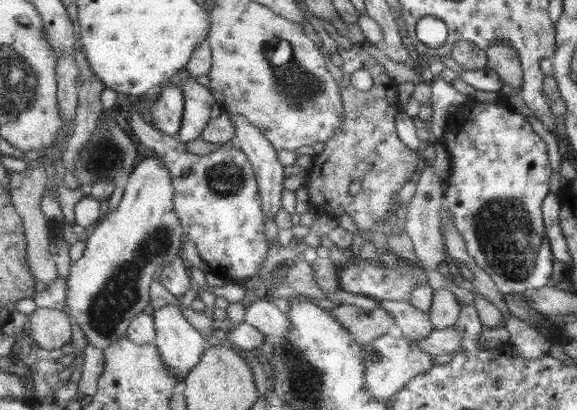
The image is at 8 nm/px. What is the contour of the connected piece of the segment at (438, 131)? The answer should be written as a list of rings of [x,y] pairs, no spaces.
[[[441,78],[432,79],[429,83],[429,107],[433,112],[429,128],[434,141],[439,141],[445,126],[448,125],[449,108],[453,105],[462,105],[467,100],[467,95],[457,92],[453,86]]]

